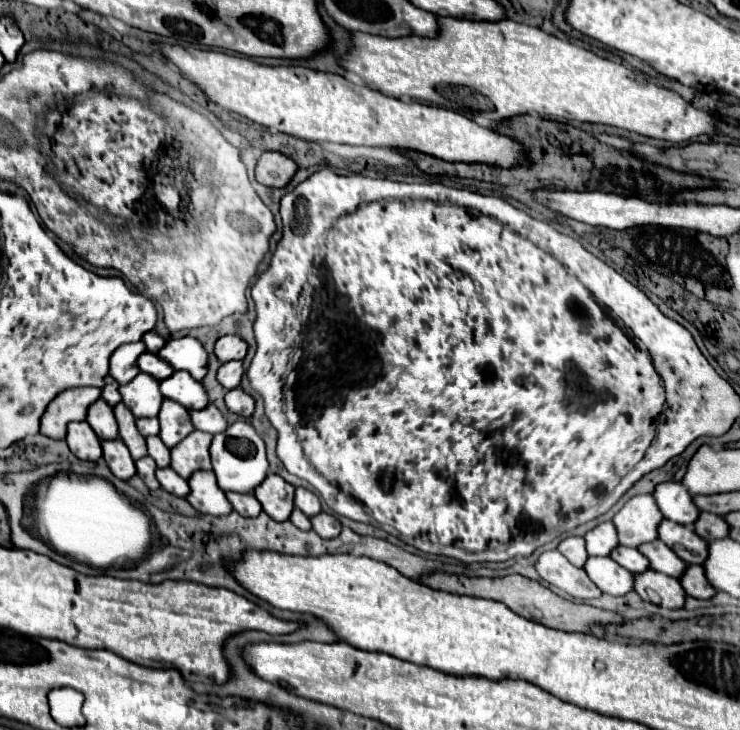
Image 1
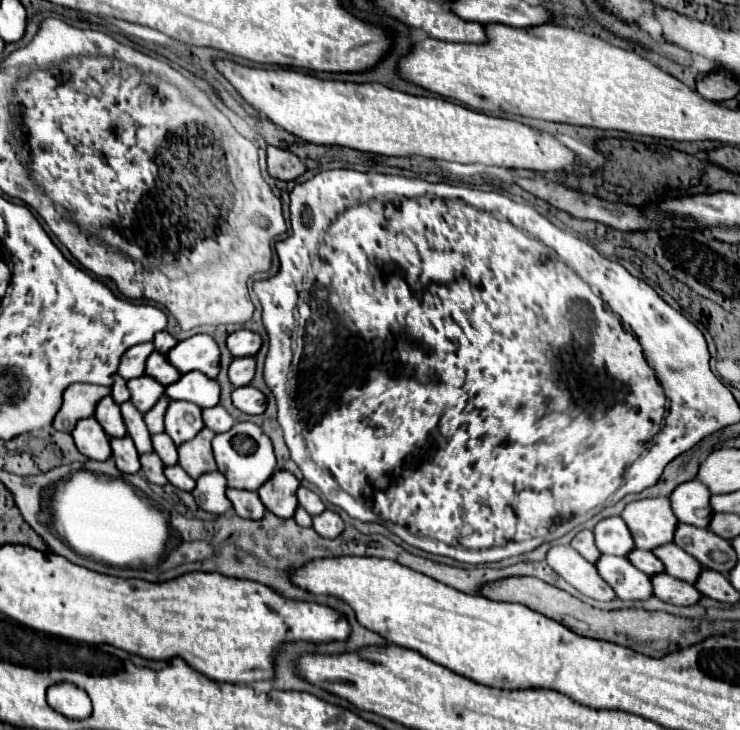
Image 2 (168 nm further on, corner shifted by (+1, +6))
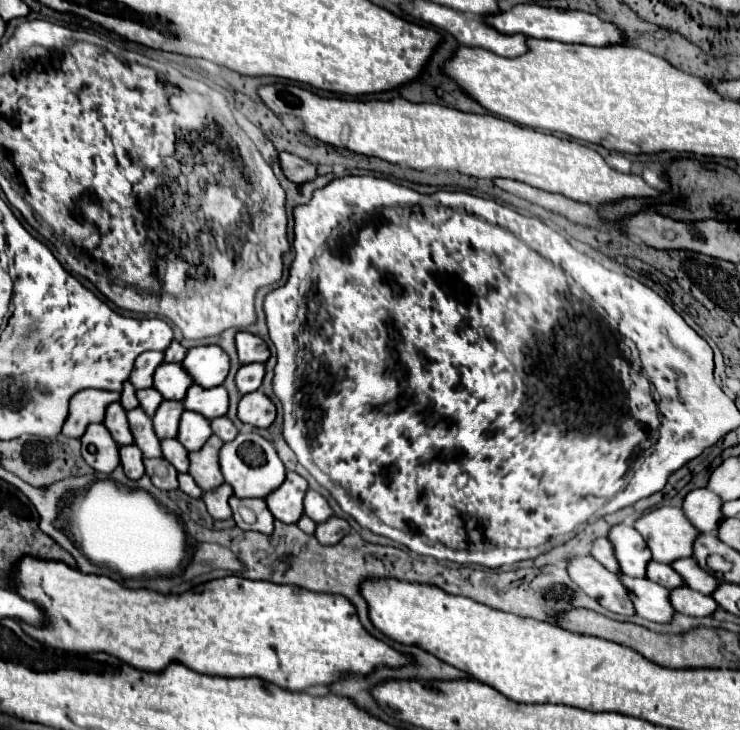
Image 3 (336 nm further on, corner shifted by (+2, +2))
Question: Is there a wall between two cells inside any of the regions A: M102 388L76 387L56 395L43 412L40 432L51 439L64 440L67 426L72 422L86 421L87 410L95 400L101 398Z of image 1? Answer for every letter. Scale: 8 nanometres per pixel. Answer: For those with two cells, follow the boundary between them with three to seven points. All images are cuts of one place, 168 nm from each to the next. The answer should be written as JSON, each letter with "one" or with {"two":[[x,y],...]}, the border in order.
{"A":"one"}

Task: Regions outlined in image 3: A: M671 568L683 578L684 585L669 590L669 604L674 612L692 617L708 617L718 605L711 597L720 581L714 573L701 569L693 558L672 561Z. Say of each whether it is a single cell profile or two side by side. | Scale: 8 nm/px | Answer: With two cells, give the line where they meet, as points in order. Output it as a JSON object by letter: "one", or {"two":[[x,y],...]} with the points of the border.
{"A":{"two":[[684,585],[686,584],[699,592],[710,595]]}}

